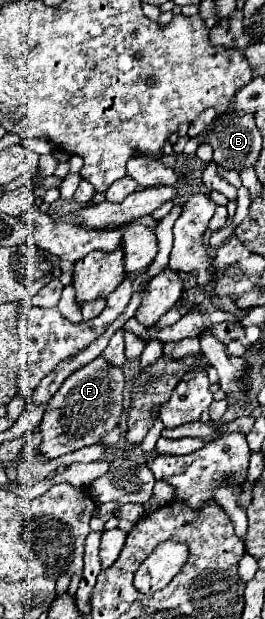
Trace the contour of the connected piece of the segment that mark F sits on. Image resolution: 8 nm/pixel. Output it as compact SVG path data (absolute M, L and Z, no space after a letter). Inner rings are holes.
M101 356L75 370L61 384L55 398L45 408L45 416L41 422L41 454L47 458L57 458L79 448L97 444L101 436L105 436L119 424L119 418L123 414L123 386L123 370L115 366L109 368L109 362L105 362L105 358Z

